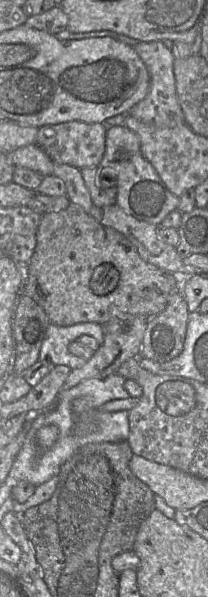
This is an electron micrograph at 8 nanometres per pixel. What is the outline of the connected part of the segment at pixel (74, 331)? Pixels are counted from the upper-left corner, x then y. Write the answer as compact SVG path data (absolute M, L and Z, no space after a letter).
M86 322L70 326L51 324L40 349L39 360L47 360L54 365L65 365L71 369L84 366L87 360L69 351L69 344L82 335L94 337L99 345L104 341L103 327L98 323Z

